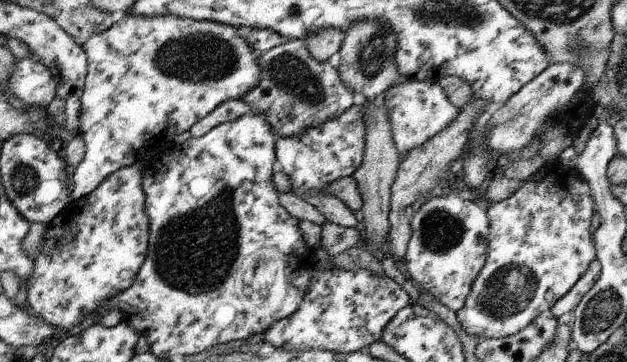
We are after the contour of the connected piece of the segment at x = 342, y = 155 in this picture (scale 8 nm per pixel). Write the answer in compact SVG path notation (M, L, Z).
M358 100L335 119L309 128L298 136L279 138L275 144L276 167L289 175L291 193L313 205L326 217L327 222L344 228L355 228L359 219L340 199L325 194L324 189L336 179L353 176L360 167L366 148L365 134L364 107Z

